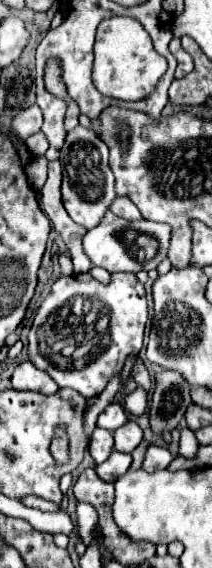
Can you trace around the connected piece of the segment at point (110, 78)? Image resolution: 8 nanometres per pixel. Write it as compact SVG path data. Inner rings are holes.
M118 16L100 22L94 42L92 80L102 94L126 102L144 100L152 94L160 77L166 72L167 66L166 59L153 49L148 32L138 20Z

